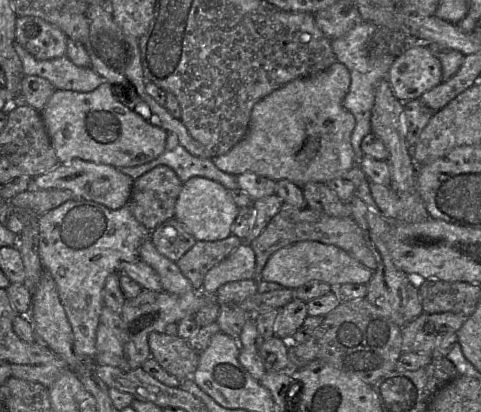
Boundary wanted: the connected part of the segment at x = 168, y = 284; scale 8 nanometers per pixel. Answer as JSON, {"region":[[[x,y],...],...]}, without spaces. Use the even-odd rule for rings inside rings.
{"region":[[[150,238],[140,246],[139,259],[157,272],[163,291],[183,295],[194,290],[191,282],[182,274],[177,264],[161,255]]]}

